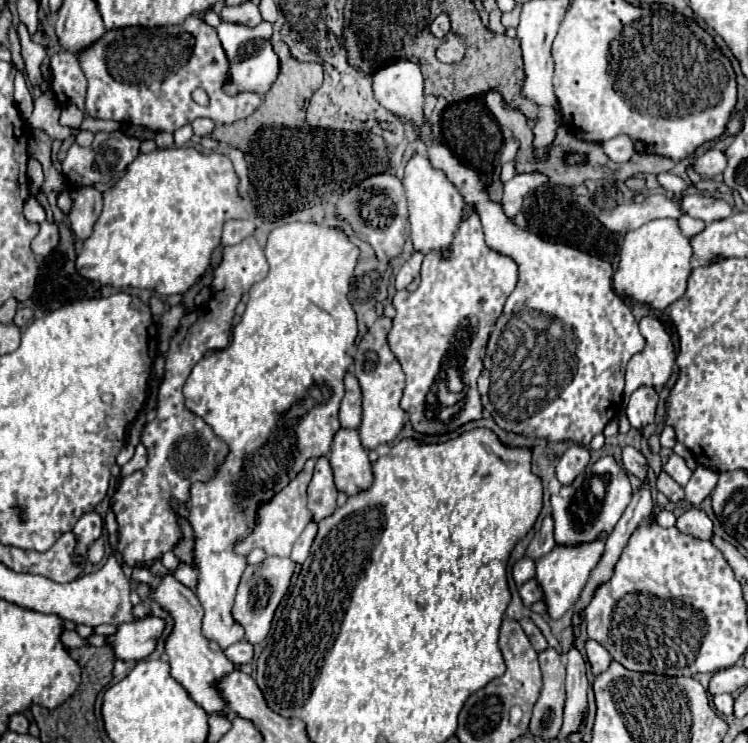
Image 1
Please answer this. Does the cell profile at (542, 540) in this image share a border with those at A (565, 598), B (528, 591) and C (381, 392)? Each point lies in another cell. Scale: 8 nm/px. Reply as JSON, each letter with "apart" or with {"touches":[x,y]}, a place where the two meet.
{"A":{"touches":[547,553]},"B":"apart","C":"apart"}

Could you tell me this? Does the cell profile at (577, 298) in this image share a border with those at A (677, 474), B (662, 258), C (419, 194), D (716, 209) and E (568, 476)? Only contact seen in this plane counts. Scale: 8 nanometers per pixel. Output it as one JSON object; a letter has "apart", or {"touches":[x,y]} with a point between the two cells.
{"A":"apart","B":{"touches":[614,287]},"C":{"touches":[447,179]},"D":"apart","E":{"touches":[580,444]}}

